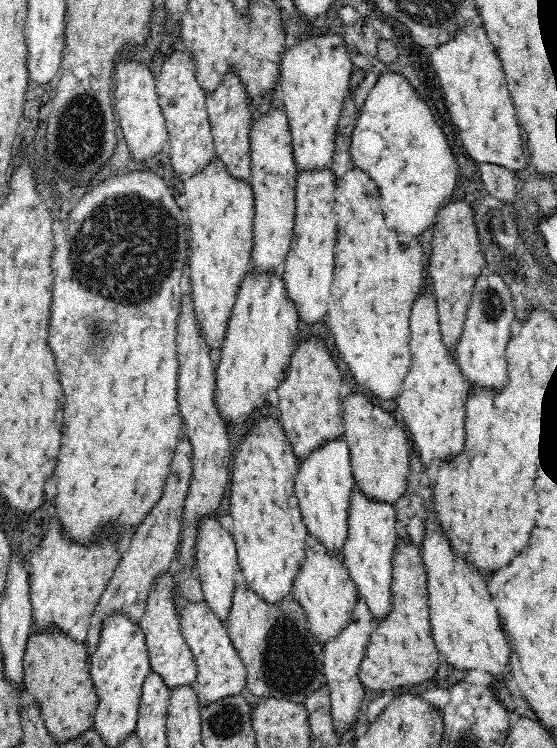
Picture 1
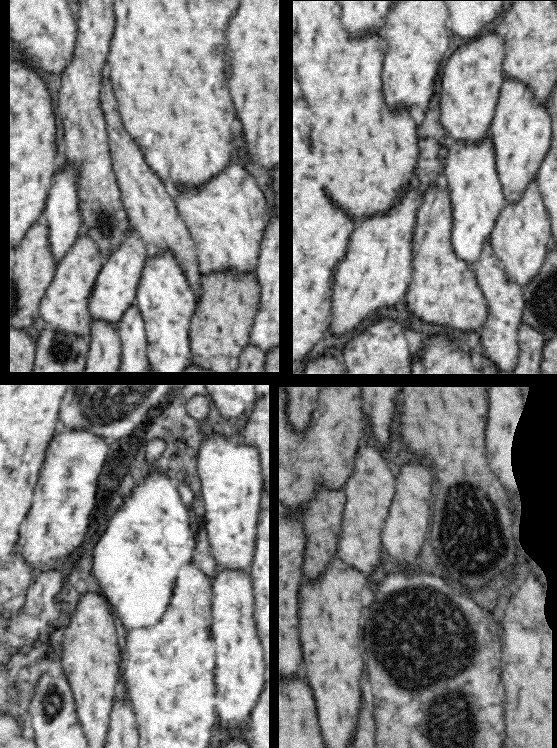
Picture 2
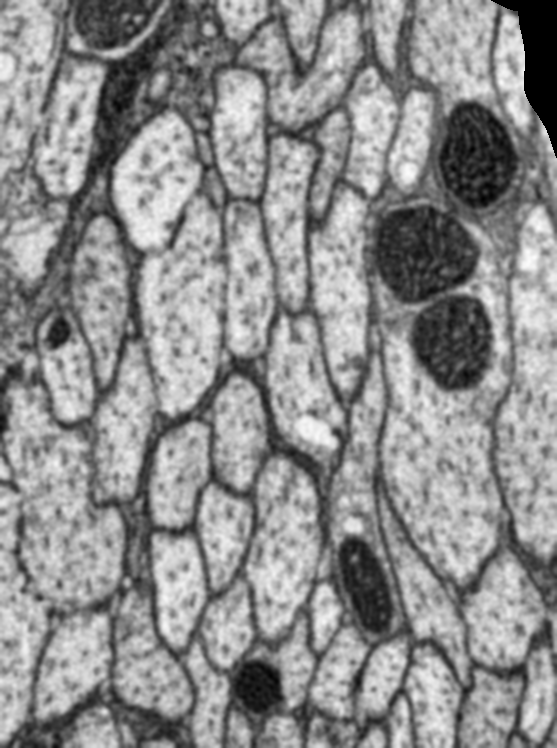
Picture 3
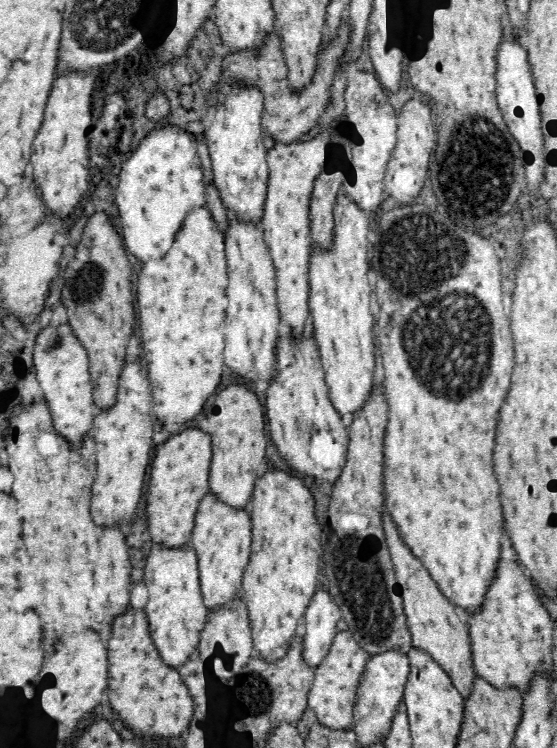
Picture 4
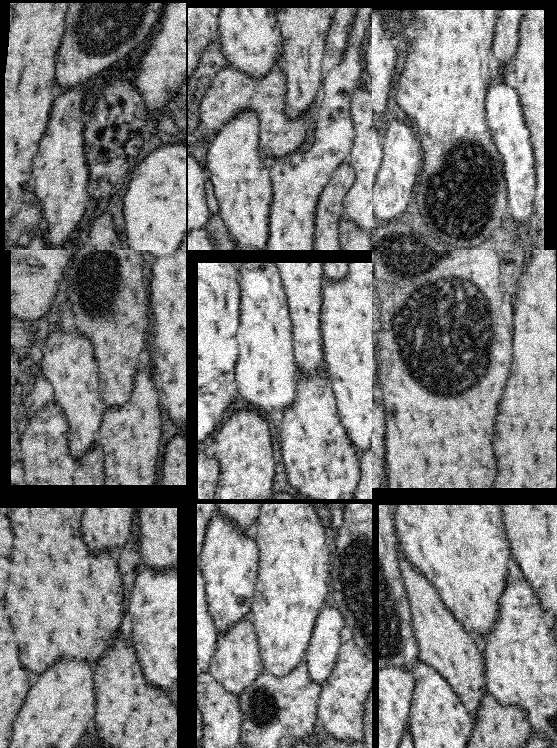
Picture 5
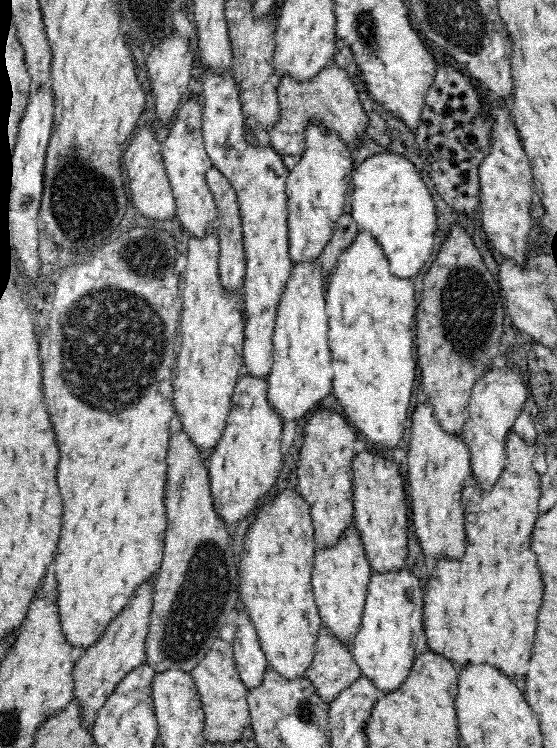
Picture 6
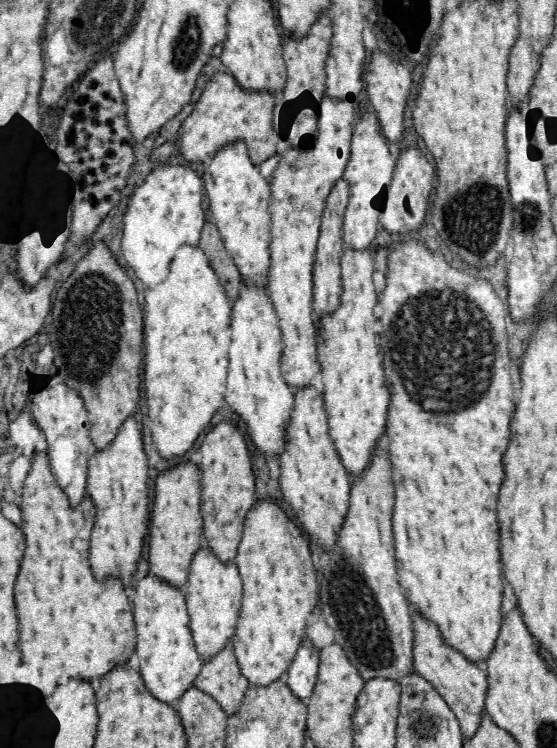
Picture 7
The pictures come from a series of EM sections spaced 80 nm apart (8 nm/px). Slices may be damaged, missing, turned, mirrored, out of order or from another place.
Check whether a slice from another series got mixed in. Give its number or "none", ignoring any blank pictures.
none

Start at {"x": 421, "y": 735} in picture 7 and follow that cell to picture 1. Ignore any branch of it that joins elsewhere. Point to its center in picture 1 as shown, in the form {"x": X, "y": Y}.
{"x": 120, "y": 665}

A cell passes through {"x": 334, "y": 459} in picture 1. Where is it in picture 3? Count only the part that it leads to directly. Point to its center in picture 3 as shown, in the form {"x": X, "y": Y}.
{"x": 224, "y": 524}

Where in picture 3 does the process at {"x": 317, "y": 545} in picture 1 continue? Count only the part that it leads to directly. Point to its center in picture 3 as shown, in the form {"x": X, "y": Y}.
{"x": 228, "y": 631}

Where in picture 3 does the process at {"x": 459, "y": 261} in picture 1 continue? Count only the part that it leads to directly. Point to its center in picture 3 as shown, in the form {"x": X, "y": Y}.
{"x": 99, "y": 286}

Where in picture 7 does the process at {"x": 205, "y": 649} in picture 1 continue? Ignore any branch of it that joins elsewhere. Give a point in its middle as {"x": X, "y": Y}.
{"x": 331, "y": 706}

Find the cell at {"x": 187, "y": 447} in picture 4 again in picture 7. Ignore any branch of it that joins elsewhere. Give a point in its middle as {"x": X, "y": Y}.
{"x": 176, "y": 527}

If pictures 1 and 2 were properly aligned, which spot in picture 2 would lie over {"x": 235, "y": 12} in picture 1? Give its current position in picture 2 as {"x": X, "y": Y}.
{"x": 315, "y": 399}

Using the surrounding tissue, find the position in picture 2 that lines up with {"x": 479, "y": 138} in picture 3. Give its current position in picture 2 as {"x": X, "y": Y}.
{"x": 473, "y": 525}

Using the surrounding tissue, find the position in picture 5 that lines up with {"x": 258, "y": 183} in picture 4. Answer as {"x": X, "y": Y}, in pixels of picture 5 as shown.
{"x": 260, "y": 191}

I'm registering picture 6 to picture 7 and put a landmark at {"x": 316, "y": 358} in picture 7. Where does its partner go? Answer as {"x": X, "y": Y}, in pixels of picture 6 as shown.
{"x": 240, "y": 358}

